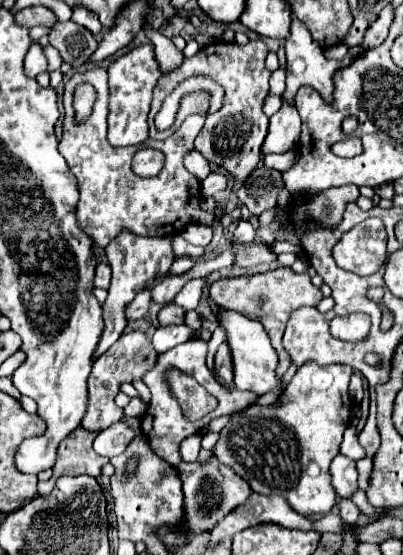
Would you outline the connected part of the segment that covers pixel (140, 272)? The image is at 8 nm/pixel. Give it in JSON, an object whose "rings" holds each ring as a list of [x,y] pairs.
{"rings":[[[121,230],[119,238],[115,238],[107,248],[105,248],[105,256],[113,268],[113,280],[111,280],[111,288],[109,288],[109,296],[103,304],[103,334],[99,340],[99,346],[95,350],[95,358],[99,358],[125,330],[127,320],[125,320],[125,306],[135,298],[137,292],[141,292],[143,288],[155,286],[155,282],[161,282],[167,274],[169,274],[169,266],[175,260],[173,248],[171,248],[171,238],[162,237],[143,237],[139,238],[137,234],[131,234],[129,230]]]}

